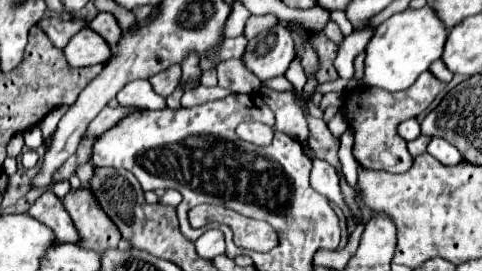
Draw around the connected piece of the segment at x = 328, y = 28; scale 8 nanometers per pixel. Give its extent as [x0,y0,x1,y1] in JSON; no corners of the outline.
[323,21,345,45]

